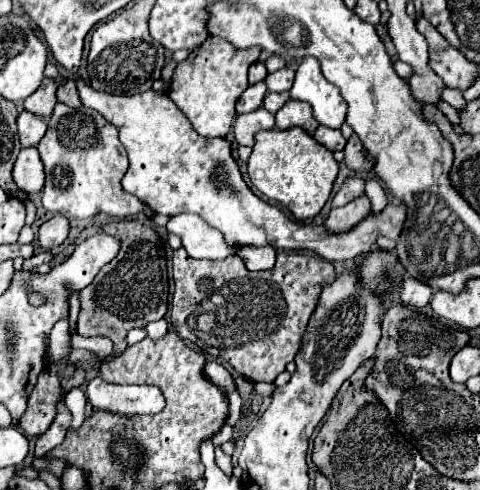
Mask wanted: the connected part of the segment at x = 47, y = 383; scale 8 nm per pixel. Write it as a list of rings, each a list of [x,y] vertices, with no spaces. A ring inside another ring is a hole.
[[[50,365],[46,367],[46,373],[38,379],[38,385],[34,387],[34,393],[30,395],[28,409],[24,417],[20,419],[20,427],[26,435],[42,435],[58,413],[58,403],[62,401],[62,385],[56,375],[56,369]]]

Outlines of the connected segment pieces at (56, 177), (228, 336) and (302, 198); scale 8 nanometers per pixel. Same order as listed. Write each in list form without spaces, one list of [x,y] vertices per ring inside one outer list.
[[[56,103],[38,151],[46,171],[46,185],[42,189],[46,211],[68,219],[88,219],[96,213],[132,219],[144,213],[142,201],[120,187],[120,179],[128,171],[128,153],[118,141],[118,129],[98,111],[86,107],[70,109],[64,103]]]
[[[176,249],[172,263],[176,289],[172,297],[170,319],[178,335],[198,345],[204,353],[224,359],[254,383],[272,383],[286,369],[286,365],[294,361],[322,289],[336,279],[336,271],[330,261],[297,252],[278,253],[276,265],[270,271],[248,271],[238,255],[230,255],[222,261],[192,259],[186,249]]]
[[[270,129],[256,137],[254,151],[248,159],[248,175],[262,195],[284,205],[298,221],[308,221],[314,219],[328,201],[338,177],[338,163],[334,155],[304,129]]]

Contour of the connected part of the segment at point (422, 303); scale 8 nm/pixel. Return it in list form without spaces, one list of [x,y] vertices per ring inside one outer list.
[[[406,279],[404,285],[402,285],[402,293],[400,293],[404,305],[410,305],[410,307],[426,307],[430,297],[432,297],[432,287],[418,281],[418,279]]]

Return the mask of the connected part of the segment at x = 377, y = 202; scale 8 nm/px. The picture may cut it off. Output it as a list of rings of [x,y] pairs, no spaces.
[[[376,179],[366,181],[365,193],[370,199],[372,213],[378,214],[388,203],[385,190]]]

